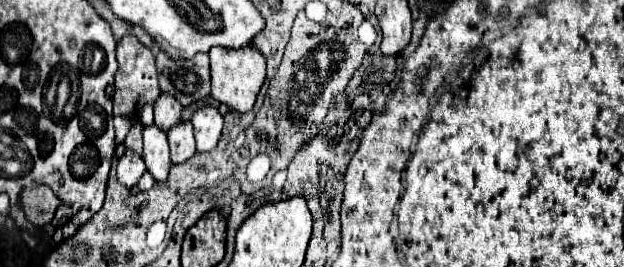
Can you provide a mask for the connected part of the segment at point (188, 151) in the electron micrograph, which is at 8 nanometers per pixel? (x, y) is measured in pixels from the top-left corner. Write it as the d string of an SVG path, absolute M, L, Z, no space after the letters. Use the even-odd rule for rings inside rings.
M178 122L168 130L168 144L170 144L170 160L172 164L182 164L196 154L196 142L192 134L190 122Z

